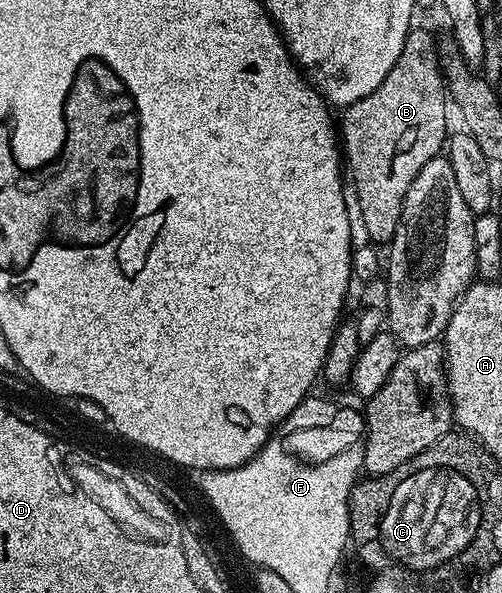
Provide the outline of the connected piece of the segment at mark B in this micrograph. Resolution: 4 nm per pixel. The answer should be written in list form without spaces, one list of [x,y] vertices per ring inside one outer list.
[[[415,25],[404,40],[404,48],[400,48],[400,60],[392,64],[392,72],[384,76],[380,88],[376,88],[376,92],[368,92],[364,100],[356,100],[356,104],[341,111],[340,150],[344,155],[349,181],[350,178],[354,181],[354,190],[358,193],[358,210],[362,213],[363,224],[366,225],[365,237],[371,243],[393,242],[394,233],[400,224],[402,205],[408,196],[412,180],[416,180],[416,176],[420,176],[420,168],[424,168],[428,160],[439,157],[447,145],[448,87],[444,81],[442,64],[438,60],[438,48],[439,43],[434,42],[433,36],[424,27]]]

